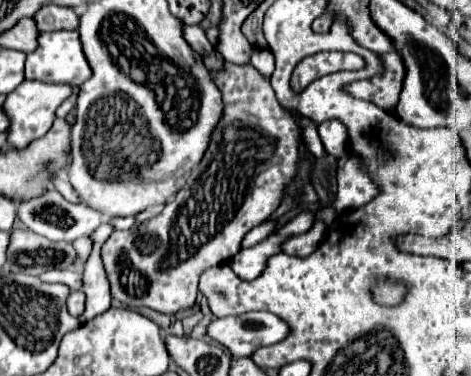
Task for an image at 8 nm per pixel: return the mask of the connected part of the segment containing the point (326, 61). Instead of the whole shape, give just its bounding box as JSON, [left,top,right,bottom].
[291,52,365,92]

